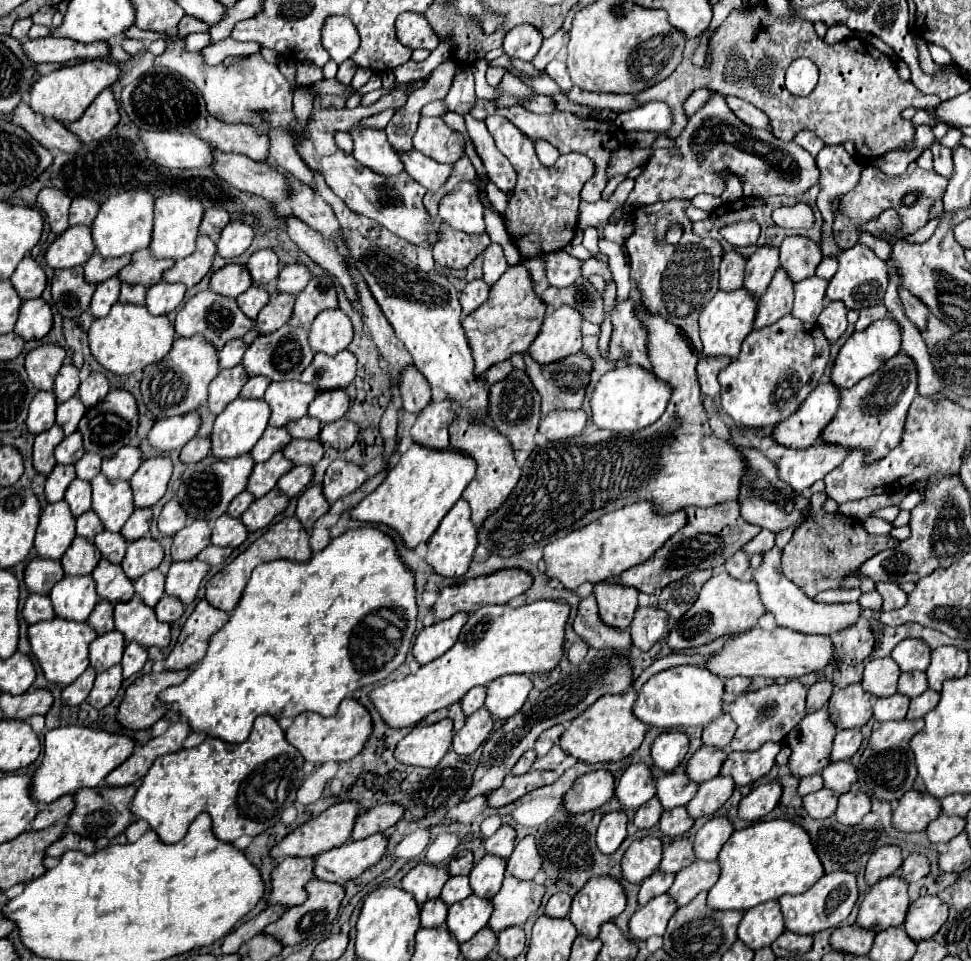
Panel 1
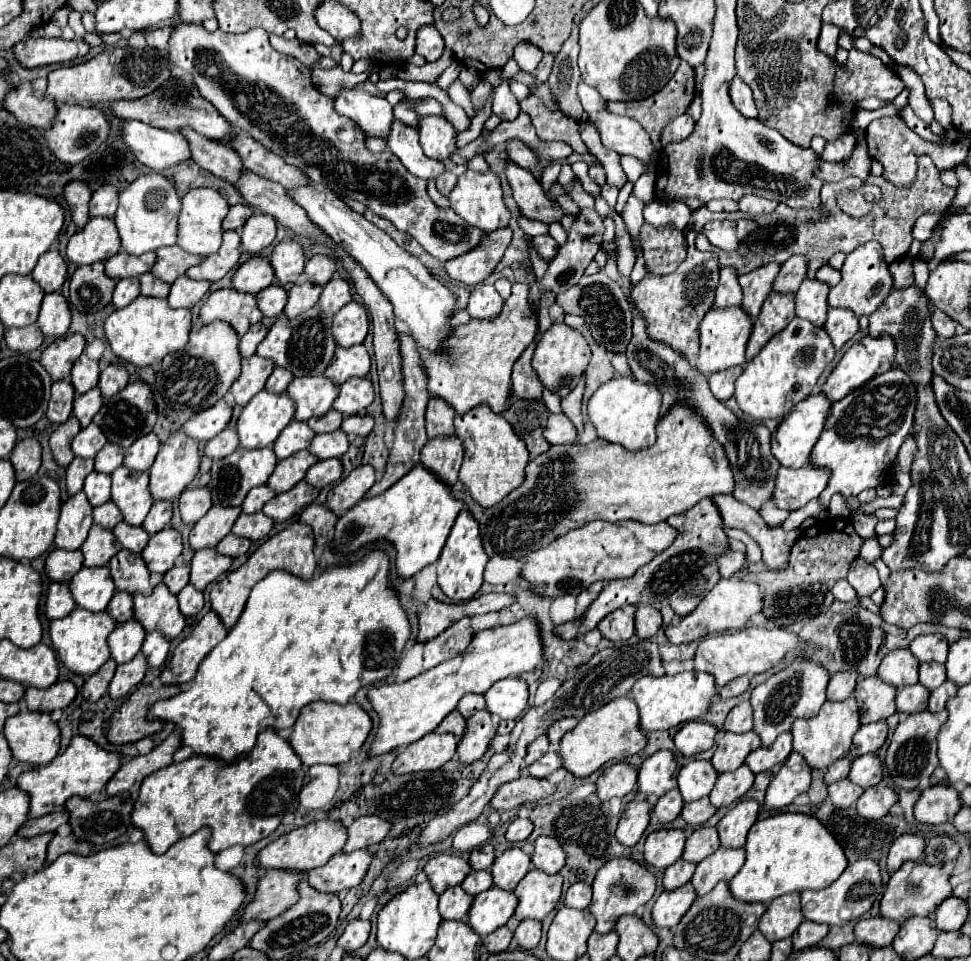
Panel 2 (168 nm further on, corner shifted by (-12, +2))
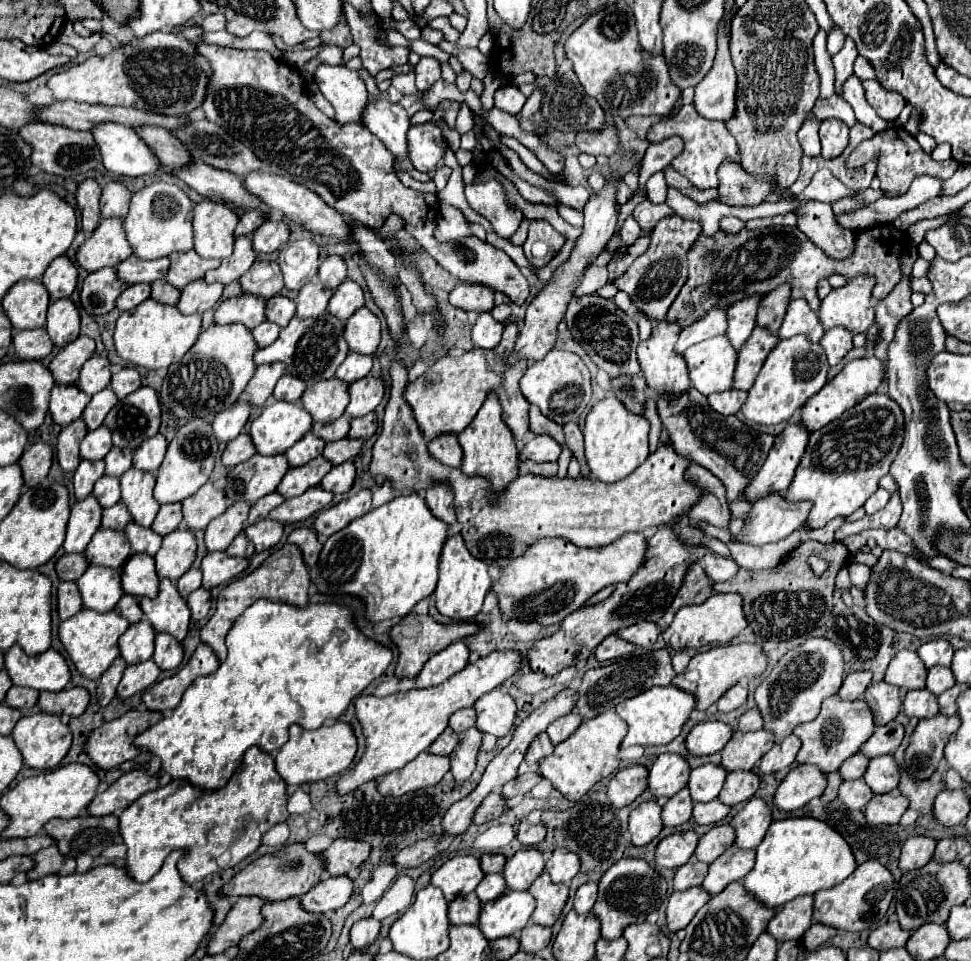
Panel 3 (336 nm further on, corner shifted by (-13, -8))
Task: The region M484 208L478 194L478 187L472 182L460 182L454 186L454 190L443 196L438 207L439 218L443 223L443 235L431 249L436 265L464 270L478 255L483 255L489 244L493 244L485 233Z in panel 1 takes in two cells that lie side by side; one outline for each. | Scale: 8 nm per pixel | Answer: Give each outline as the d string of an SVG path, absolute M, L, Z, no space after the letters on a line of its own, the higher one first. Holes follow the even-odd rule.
M464 181L443 196L438 214L440 221L448 223L452 229L472 235L483 234L486 230L484 208L478 187L472 182Z
M446 222L442 223L443 235L431 249L436 265L464 270L478 255L483 255L489 244L493 244L486 233L466 234L452 229Z

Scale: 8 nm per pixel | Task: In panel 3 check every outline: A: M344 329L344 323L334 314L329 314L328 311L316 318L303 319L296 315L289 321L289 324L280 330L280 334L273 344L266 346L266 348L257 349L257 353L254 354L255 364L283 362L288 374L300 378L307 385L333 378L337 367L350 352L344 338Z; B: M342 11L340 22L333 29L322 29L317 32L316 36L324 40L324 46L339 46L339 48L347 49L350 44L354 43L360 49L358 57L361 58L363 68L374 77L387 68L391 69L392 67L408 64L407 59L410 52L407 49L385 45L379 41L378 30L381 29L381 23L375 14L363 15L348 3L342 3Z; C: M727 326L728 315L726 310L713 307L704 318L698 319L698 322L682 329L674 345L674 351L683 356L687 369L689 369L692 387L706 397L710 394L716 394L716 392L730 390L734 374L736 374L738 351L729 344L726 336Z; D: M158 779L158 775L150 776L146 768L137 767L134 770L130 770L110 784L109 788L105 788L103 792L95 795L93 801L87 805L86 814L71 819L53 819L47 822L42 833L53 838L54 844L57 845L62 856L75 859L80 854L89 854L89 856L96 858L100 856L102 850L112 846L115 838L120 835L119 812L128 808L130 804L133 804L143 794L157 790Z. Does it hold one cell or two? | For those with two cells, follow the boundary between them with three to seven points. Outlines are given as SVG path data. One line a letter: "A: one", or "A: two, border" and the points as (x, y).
A: one
B: two, border (343, 11), (349, 27), (354, 42)
C: two, border (725, 334), (717, 334), (697, 342), (691, 345), (682, 355)
D: two, border (86, 814), (96, 816), (117, 814)

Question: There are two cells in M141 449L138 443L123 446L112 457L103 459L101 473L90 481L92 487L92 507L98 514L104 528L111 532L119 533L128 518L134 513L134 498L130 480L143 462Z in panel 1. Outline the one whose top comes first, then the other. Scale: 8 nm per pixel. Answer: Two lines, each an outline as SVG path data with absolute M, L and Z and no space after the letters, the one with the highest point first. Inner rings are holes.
M138 443L123 446L112 457L103 459L101 474L109 480L130 481L143 462L141 449Z
M99 473L92 478L90 484L91 510L98 514L106 530L119 533L135 510L130 481L109 480Z

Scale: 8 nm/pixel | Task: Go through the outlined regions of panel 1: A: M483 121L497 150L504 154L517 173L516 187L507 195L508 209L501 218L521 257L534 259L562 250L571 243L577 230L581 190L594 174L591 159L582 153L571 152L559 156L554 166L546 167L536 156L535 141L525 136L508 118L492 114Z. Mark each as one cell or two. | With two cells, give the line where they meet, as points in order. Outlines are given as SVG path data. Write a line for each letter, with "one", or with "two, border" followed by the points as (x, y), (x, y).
A: one

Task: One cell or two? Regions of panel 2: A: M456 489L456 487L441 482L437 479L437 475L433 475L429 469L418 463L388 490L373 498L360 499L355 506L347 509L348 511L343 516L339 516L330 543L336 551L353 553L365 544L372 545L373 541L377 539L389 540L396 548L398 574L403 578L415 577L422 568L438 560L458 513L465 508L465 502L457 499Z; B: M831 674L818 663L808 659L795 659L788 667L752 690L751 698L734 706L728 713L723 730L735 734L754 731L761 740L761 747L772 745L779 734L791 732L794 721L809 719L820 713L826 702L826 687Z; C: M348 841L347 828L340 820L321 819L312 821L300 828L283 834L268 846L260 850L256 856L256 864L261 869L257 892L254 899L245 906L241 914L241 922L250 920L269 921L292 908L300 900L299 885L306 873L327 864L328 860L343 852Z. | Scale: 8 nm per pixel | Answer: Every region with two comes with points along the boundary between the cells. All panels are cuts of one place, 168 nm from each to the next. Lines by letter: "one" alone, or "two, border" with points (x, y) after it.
A: one
B: two, border (749, 702), (752, 710), (753, 730)
C: two, border (261, 869), (284, 868), (305, 873)

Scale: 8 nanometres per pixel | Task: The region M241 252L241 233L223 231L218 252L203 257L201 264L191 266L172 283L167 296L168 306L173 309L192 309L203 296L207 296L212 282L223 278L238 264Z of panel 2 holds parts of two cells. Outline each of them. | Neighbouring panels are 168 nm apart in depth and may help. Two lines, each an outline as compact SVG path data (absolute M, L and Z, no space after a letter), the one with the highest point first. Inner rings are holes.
M234 230L223 231L218 252L203 257L201 264L191 266L184 275L194 280L207 280L209 283L220 280L238 264L241 252L241 233Z
M183 274L171 285L167 296L168 306L173 309L192 309L203 296L207 296L210 284L207 280L194 280Z

